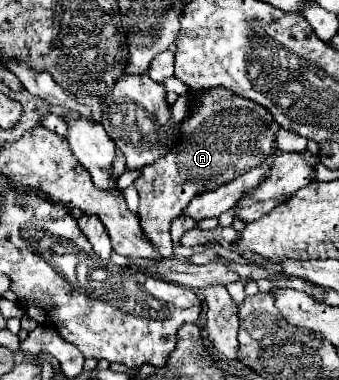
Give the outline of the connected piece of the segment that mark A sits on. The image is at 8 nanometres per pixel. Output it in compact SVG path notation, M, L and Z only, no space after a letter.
M226 88L190 90L186 96L192 106L190 114L180 122L180 142L174 144L164 158L144 166L134 180L140 194L138 216L142 230L164 258L170 258L174 250L170 238L172 220L178 218L194 196L232 182L278 150L276 134L280 126L274 124L274 116L270 116L264 106L254 104L254 100L234 96L234 92L226 92Z

